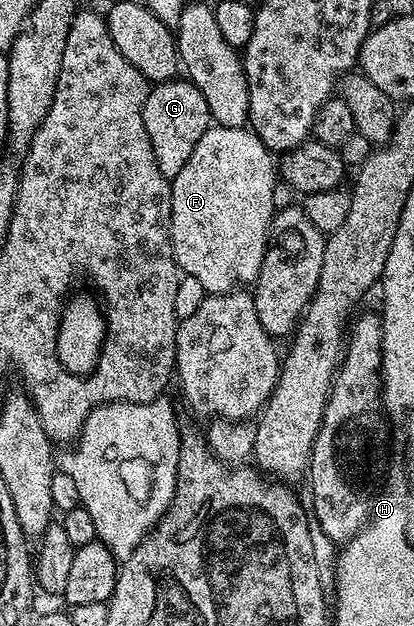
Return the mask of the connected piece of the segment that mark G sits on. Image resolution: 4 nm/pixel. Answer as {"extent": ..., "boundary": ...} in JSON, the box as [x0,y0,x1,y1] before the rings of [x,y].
{"extent":[143,76,213,180],"boundary":[[[176,76],[169,82],[156,82],[148,89],[143,123],[145,132],[149,132],[149,144],[153,144],[153,156],[157,156],[157,168],[161,168],[169,180],[185,168],[189,156],[193,156],[193,148],[197,148],[197,140],[201,140],[213,125],[205,96],[183,76]]]}

